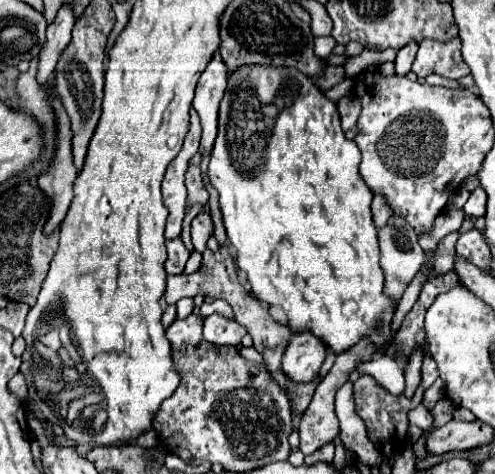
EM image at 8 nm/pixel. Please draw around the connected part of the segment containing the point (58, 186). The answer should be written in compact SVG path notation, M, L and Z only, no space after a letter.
M54 98L54 110L58 118L58 152L56 160L48 168L46 174L38 178L40 190L50 198L50 216L44 226L44 234L52 234L54 230L60 228L70 202L74 198L72 184L78 176L74 158L72 158L72 128L70 128L70 118L58 98Z

